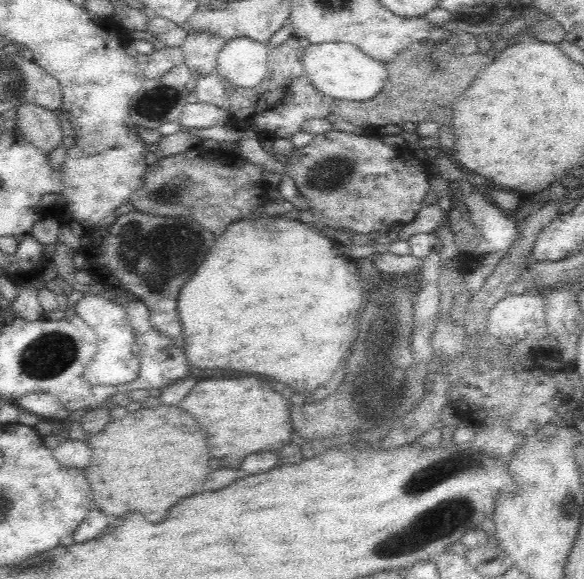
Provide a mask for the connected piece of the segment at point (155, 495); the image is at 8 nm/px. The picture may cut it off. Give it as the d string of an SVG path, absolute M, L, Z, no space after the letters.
M149 404L134 412L128 412L121 419L107 422L105 429L90 434L87 445L93 451L91 463L84 469L90 488L93 489L94 507L107 515L123 517L127 511L143 513L151 523L165 519L167 511L176 502L199 493L199 487L209 477L209 451L205 445L205 433L197 427L197 419L181 407L165 404Z

